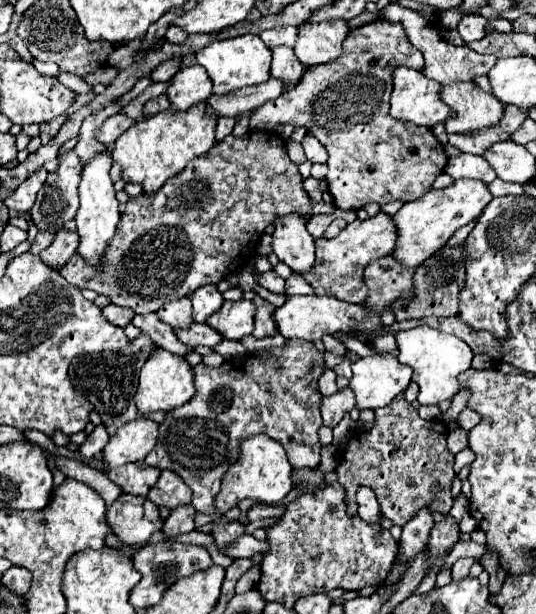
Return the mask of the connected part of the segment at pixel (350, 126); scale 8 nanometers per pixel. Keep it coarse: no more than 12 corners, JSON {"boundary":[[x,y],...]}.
{"boundary":[[398,23],[352,29],[336,61],[250,113],[328,151],[338,209],[412,201],[448,157],[392,119],[396,67],[424,57]]}

